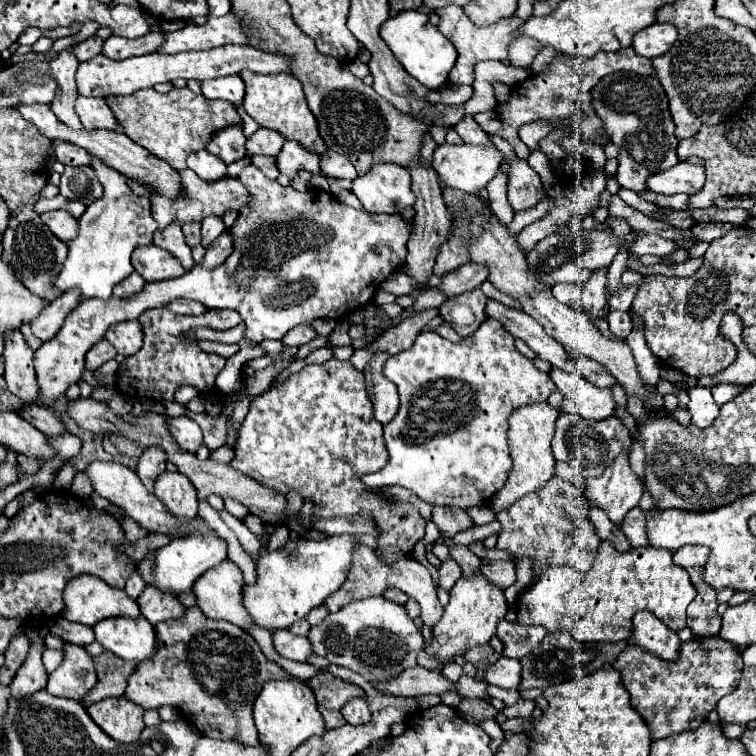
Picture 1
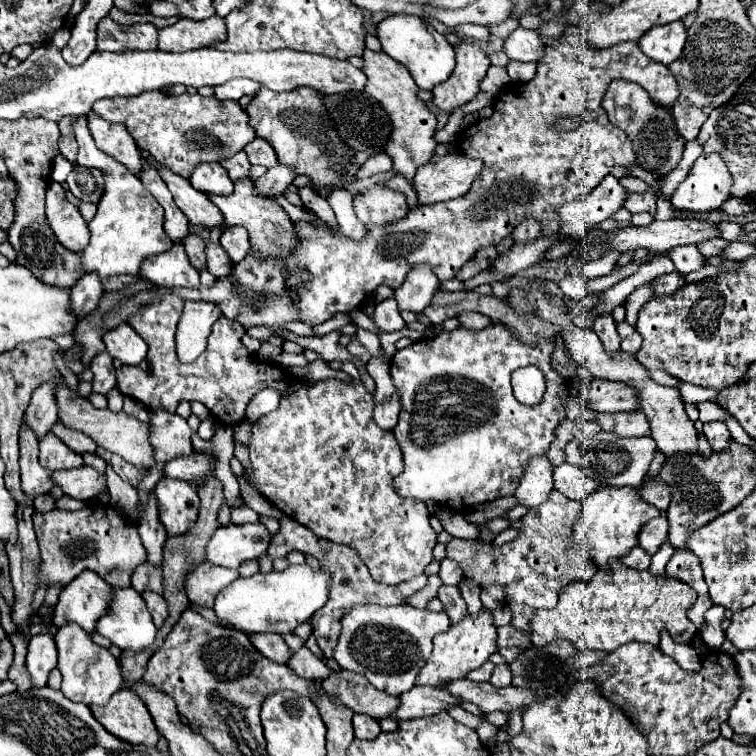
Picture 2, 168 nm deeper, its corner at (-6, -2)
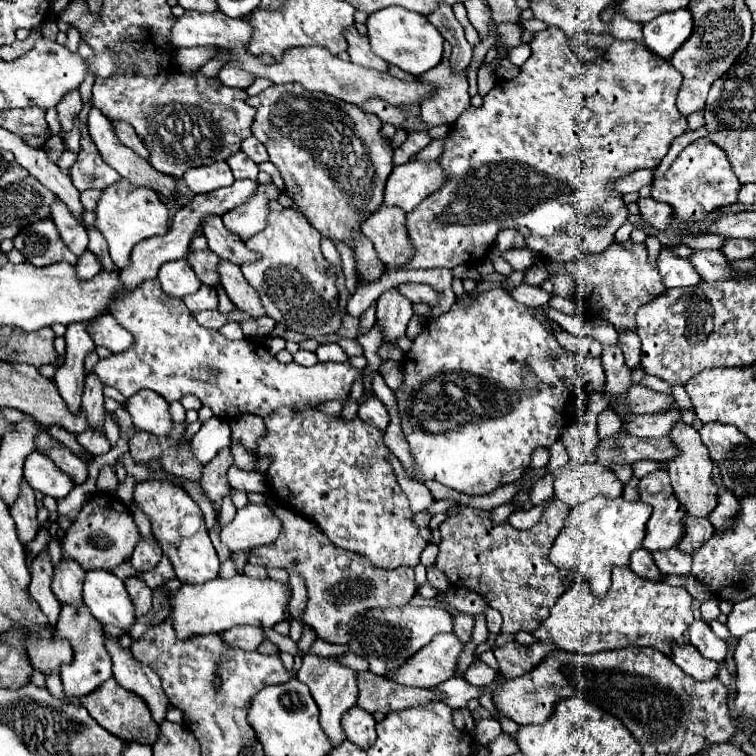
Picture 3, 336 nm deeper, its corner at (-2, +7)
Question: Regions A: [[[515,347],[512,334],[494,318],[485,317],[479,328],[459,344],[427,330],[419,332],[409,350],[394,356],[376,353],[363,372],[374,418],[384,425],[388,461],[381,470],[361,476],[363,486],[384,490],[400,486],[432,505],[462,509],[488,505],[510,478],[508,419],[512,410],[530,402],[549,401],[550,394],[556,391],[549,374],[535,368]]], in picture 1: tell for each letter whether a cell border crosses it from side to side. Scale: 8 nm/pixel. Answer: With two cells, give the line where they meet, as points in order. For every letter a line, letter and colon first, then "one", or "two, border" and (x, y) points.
A: two, border (388, 356), (383, 362), (381, 371), (397, 388), (399, 407), (393, 417), (384, 425)

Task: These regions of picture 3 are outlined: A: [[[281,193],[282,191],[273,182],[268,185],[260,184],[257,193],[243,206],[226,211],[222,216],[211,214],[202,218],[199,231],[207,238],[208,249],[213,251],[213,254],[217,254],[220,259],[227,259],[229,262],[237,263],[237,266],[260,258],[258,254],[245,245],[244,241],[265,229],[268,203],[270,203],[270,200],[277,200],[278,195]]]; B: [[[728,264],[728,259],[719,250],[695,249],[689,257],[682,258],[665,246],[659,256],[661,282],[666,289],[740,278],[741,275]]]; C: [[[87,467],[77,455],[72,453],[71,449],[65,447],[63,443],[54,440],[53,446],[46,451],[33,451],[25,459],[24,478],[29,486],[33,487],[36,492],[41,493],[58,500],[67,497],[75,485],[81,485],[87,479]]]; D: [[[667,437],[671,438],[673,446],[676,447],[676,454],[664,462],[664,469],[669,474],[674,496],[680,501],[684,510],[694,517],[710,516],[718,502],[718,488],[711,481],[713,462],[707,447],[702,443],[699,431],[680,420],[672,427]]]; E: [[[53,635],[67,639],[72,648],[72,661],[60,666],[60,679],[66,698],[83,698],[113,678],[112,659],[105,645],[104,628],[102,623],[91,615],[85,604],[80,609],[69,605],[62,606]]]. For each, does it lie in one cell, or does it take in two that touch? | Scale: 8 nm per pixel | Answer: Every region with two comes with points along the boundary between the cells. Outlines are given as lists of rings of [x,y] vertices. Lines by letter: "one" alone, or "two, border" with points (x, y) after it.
A: two, border (222, 216), (222, 224), (243, 242)
B: two, border (687, 258), (694, 270), (702, 281)
C: two, border (41, 454), (50, 458), (76, 484)
D: one
E: one

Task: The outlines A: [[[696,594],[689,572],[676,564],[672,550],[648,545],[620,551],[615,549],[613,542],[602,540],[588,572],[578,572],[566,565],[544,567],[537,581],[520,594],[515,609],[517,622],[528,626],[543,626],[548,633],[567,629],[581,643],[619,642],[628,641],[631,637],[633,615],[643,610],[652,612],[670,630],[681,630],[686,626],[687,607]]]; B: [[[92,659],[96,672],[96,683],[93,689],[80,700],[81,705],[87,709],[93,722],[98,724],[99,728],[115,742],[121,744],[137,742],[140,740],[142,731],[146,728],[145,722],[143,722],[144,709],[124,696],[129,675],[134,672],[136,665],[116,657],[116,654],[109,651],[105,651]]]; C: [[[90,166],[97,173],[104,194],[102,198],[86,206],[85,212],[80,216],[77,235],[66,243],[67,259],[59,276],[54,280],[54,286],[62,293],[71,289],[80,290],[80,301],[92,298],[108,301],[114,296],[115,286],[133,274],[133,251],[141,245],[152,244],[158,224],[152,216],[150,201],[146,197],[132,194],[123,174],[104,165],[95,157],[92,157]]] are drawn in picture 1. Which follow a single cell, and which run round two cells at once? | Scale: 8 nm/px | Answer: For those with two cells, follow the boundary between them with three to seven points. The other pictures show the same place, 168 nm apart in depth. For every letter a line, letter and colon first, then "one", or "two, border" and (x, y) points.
A: one
B: two, border (123, 695), (106, 697), (85, 708)
C: one

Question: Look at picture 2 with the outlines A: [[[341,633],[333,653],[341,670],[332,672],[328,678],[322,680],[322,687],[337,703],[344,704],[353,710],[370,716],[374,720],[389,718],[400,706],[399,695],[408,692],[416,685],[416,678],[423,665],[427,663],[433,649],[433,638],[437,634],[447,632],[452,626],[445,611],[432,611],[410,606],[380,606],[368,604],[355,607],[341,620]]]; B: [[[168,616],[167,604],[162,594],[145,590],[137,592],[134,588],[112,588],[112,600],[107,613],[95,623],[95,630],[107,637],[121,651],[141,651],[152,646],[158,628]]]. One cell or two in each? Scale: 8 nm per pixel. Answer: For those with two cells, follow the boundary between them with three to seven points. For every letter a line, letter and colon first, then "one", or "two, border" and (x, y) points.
A: two, border (341, 669), (357, 671), (378, 689), (398, 696)
B: two, border (140, 592), (140, 596), (157, 629)

